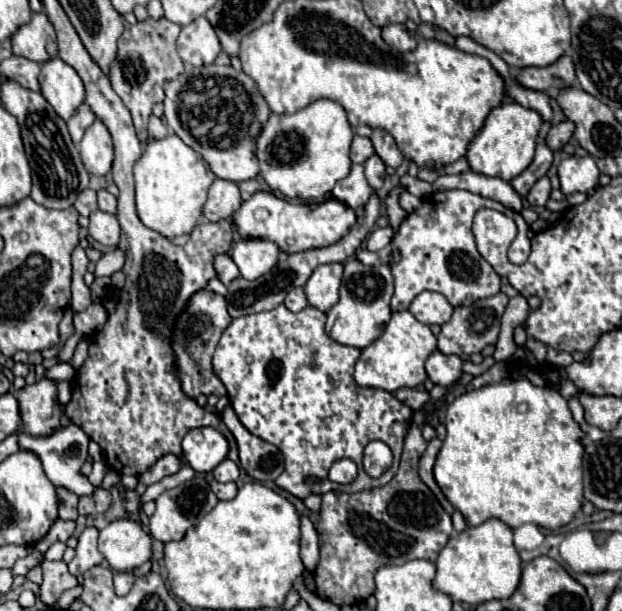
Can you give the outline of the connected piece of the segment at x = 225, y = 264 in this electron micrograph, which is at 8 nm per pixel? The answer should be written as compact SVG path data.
M222 254L222 256L216 256L216 272L218 272L218 278L228 286L234 278L240 276L240 270L236 270L236 264L234 260L228 256L228 254Z

